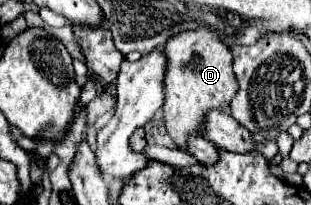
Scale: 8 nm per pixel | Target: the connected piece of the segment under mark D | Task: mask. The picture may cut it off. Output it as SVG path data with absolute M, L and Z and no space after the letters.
M202 27L170 37L164 45L164 57L164 121L176 145L184 149L188 135L200 135L204 113L216 107L226 109L230 97L236 93L236 79L230 65L232 53L212 31Z

